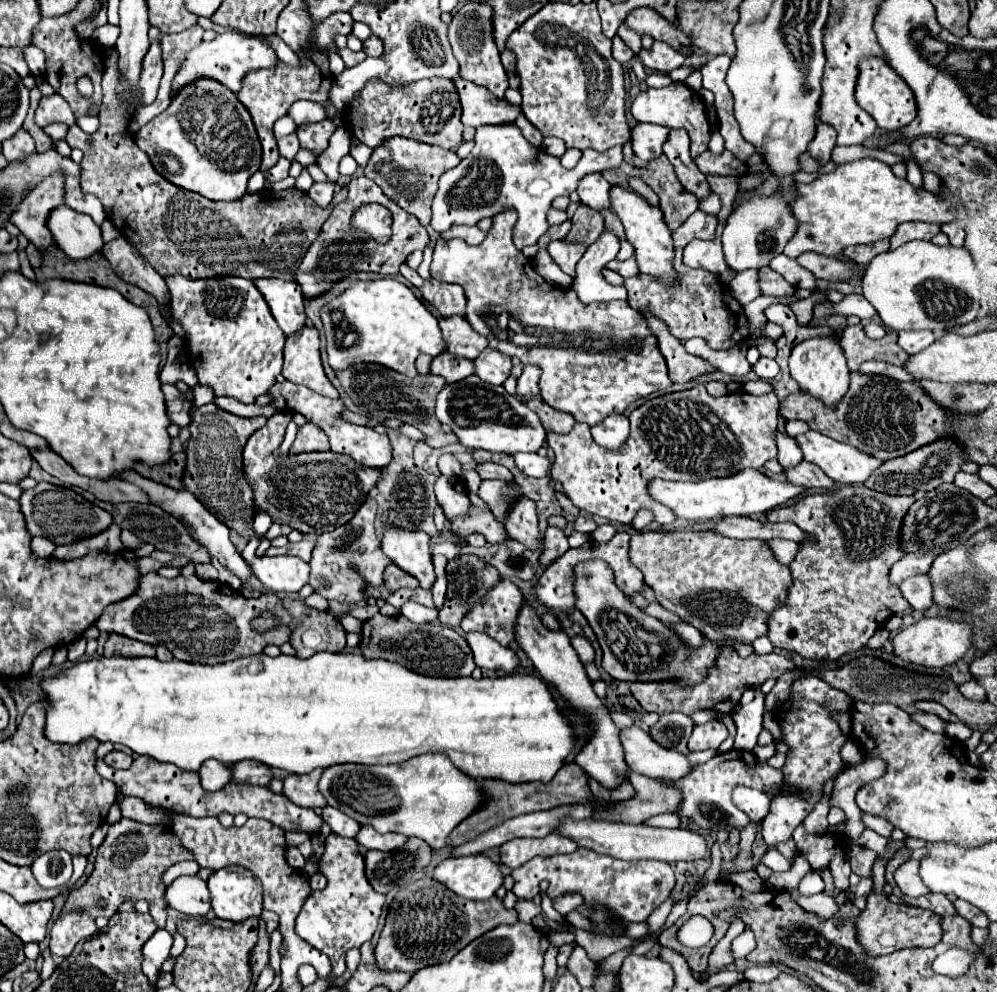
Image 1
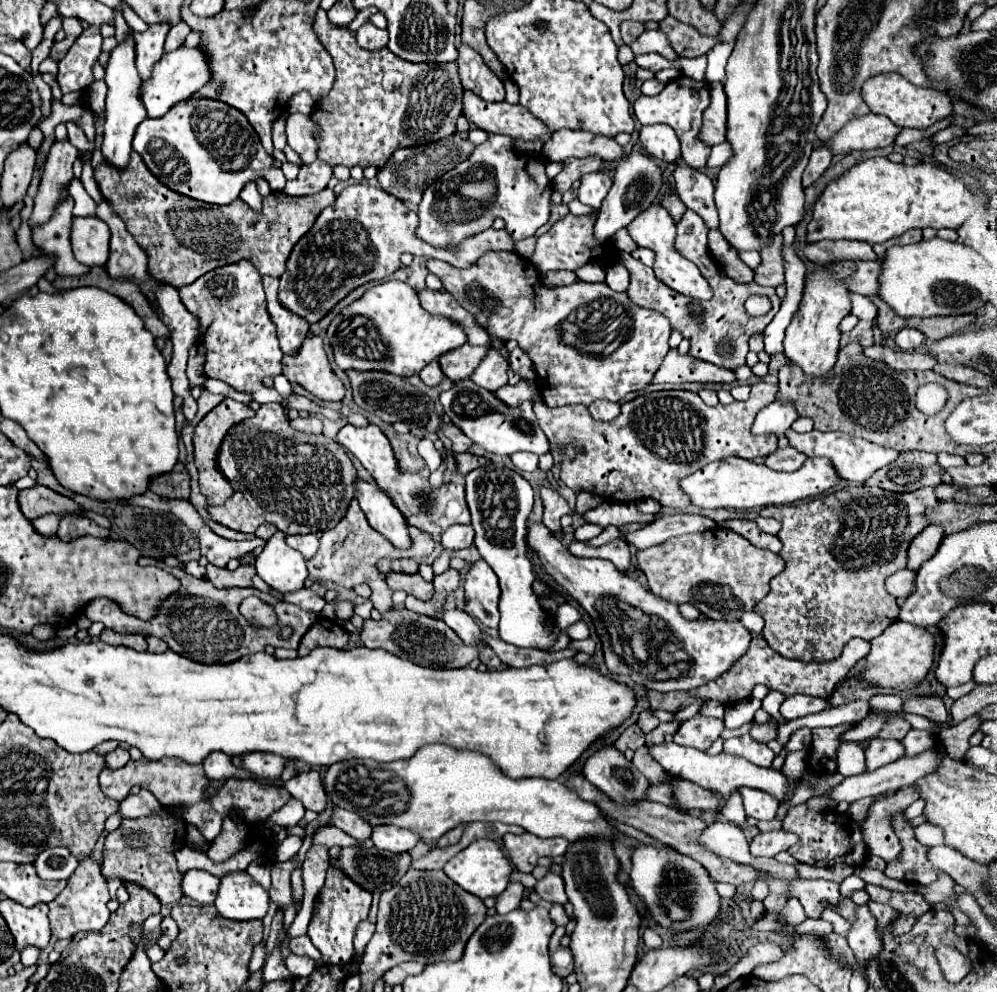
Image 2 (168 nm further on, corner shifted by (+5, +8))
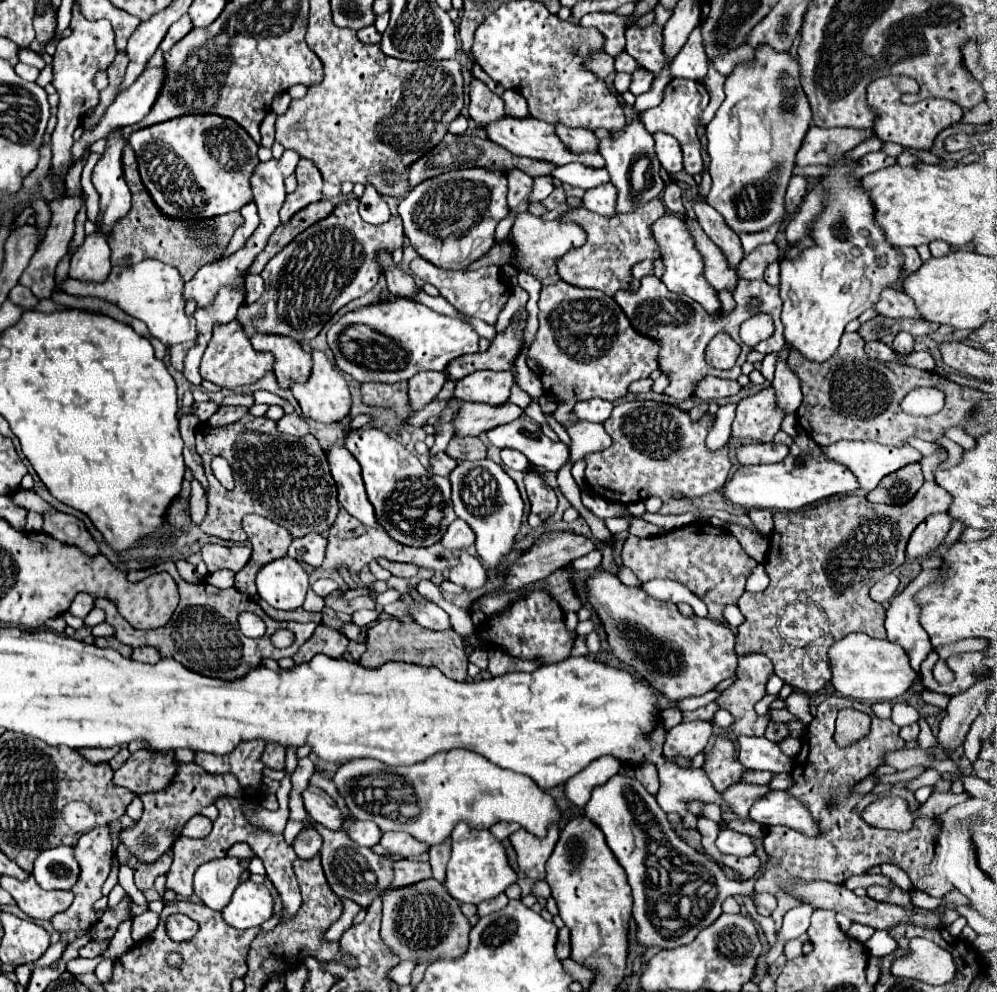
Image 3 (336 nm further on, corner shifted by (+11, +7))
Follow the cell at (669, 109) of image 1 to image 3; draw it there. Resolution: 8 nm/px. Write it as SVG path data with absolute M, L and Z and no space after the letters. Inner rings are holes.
M674 78L668 86L666 86L666 92L664 92L664 100L660 106L652 108L652 110L646 110L646 114L642 114L642 122L646 126L646 130L650 134L656 134L656 132L666 132L670 136L674 136L680 146L682 146L682 152L684 152L684 170L688 174L698 174L702 172L702 156L700 156L700 140L696 136L696 122L698 122L698 116L700 112L706 108L710 96L704 88L702 82L696 82L696 80L684 80L684 78Z

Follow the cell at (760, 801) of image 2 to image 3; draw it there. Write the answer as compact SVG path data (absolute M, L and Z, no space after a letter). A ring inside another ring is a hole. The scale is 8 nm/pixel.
M772 790L760 798L752 806L750 818L762 826L782 824L810 838L822 834L822 830L818 830L818 824L812 820L812 814L806 810L806 804L786 790Z

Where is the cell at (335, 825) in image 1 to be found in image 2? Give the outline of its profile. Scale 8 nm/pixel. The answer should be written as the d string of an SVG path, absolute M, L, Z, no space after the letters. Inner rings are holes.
M332 807L332 815L330 815L330 823L336 825L338 829L342 829L344 833L356 837L356 839L368 839L370 837L370 823L366 823L362 817L358 817L352 811L340 809L340 807Z

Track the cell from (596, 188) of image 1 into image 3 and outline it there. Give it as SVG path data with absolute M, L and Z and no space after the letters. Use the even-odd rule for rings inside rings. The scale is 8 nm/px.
M602 184L596 188L586 190L582 202L588 210L600 214L600 216L614 216L616 210L616 186L614 184Z

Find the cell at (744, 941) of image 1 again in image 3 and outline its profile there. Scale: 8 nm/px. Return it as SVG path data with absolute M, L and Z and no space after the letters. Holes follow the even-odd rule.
M804 934L799 938L790 940L788 944L785 944L783 954L786 956L787 960L802 956L802 946L804 946L804 943L807 941L809 941L808 935Z

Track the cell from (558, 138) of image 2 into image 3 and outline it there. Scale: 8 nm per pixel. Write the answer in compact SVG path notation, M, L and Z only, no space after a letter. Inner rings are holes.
M556 126L556 134L560 140L572 150L572 152L596 152L598 140L590 130L582 128L568 128L568 126Z

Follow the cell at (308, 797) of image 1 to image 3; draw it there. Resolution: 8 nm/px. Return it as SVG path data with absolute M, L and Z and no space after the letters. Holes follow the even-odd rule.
M308 786L304 790L304 806L306 812L310 814L310 818L322 826L326 826L328 830L340 830L342 828L342 814L336 806L336 802L320 788L316 786Z

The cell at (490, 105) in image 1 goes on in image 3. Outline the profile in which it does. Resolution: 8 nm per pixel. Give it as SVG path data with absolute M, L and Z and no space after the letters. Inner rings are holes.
M502 118L494 124L490 124L486 128L486 134L492 142L504 146L506 150L510 150L512 154L516 156L526 156L526 158L532 158L532 160L542 160L542 162L550 162L554 166L564 166L564 164L570 164L570 162L580 162L584 166L590 166L590 168L604 168L604 162L600 158L600 154L596 152L586 152L586 154L574 154L572 150L566 148L566 144L556 136L554 132L554 126L550 126L548 122L542 122L542 120L536 120L536 118L524 118L524 120L518 120L518 118Z

